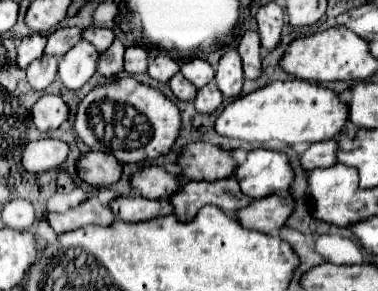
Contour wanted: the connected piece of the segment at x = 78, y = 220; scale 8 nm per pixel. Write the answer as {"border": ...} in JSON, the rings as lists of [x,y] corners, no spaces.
{"border":[[[96,196],[88,198],[84,204],[76,206],[76,208],[70,208],[68,212],[64,214],[56,214],[56,212],[50,212],[46,214],[50,226],[58,232],[58,234],[64,234],[64,232],[72,232],[76,228],[82,228],[82,226],[88,226],[88,224],[98,224],[98,226],[112,226],[114,222],[114,212],[110,210],[108,204],[102,204]]]}

